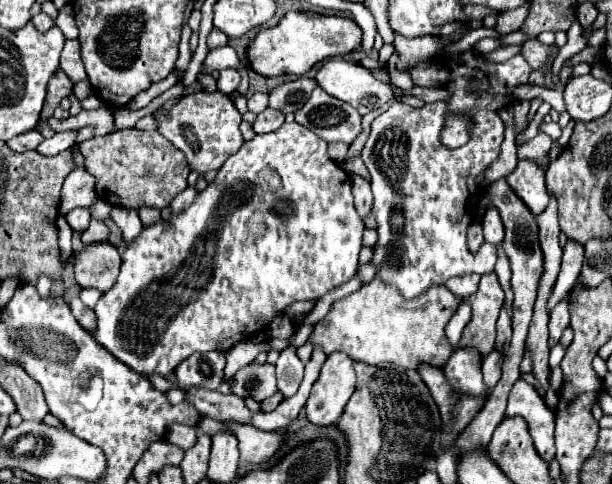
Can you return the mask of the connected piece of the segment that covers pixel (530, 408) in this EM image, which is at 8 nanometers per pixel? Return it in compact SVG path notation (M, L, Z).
M524 380L512 386L506 416L520 414L528 422L530 436L542 460L550 462L554 458L554 412L544 404L544 398Z

